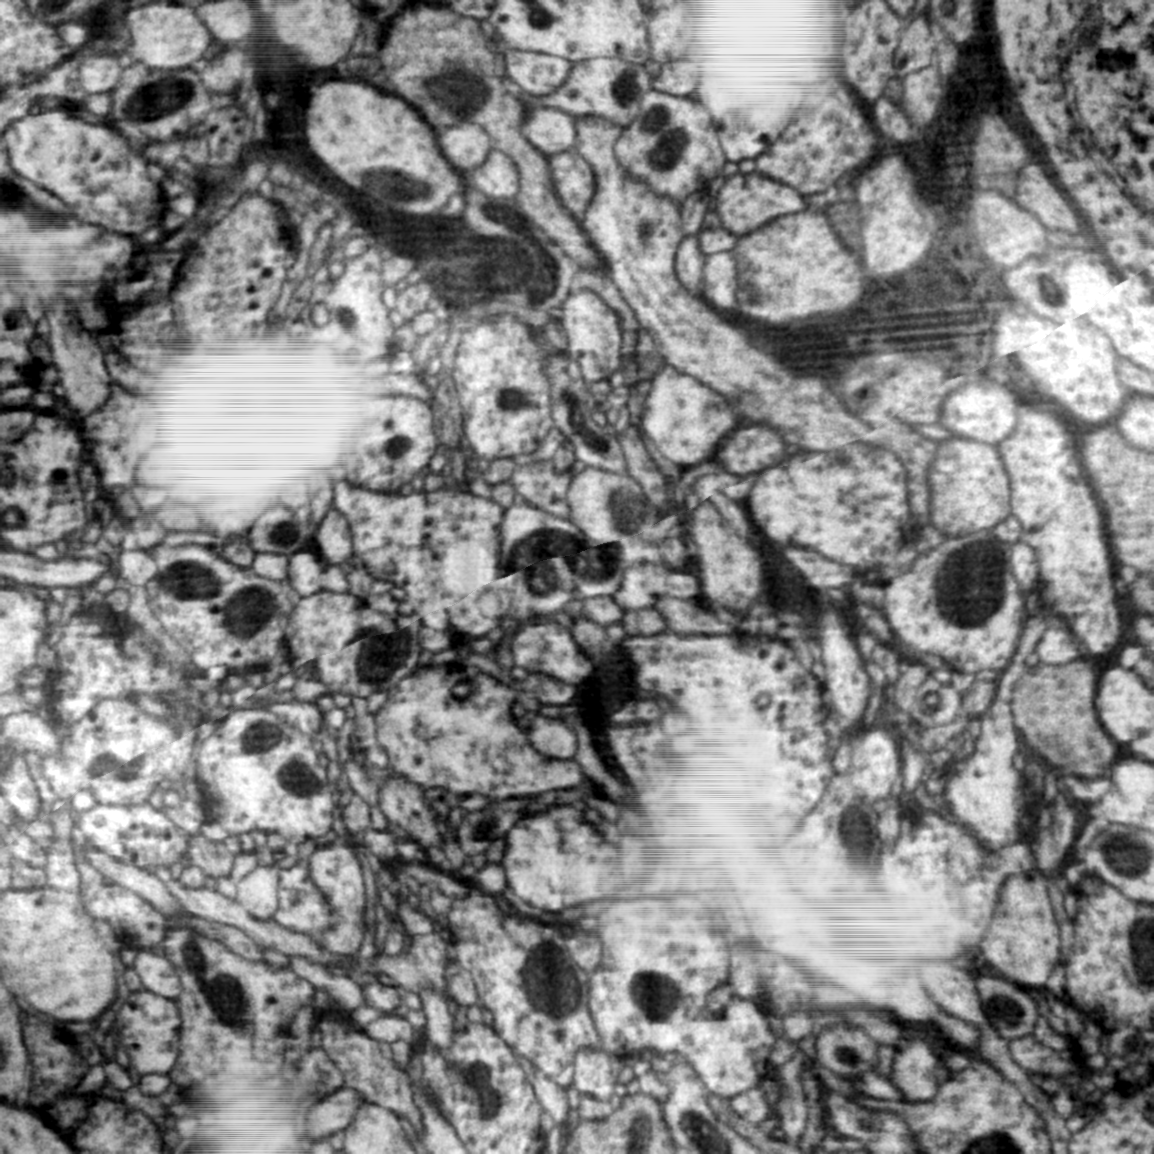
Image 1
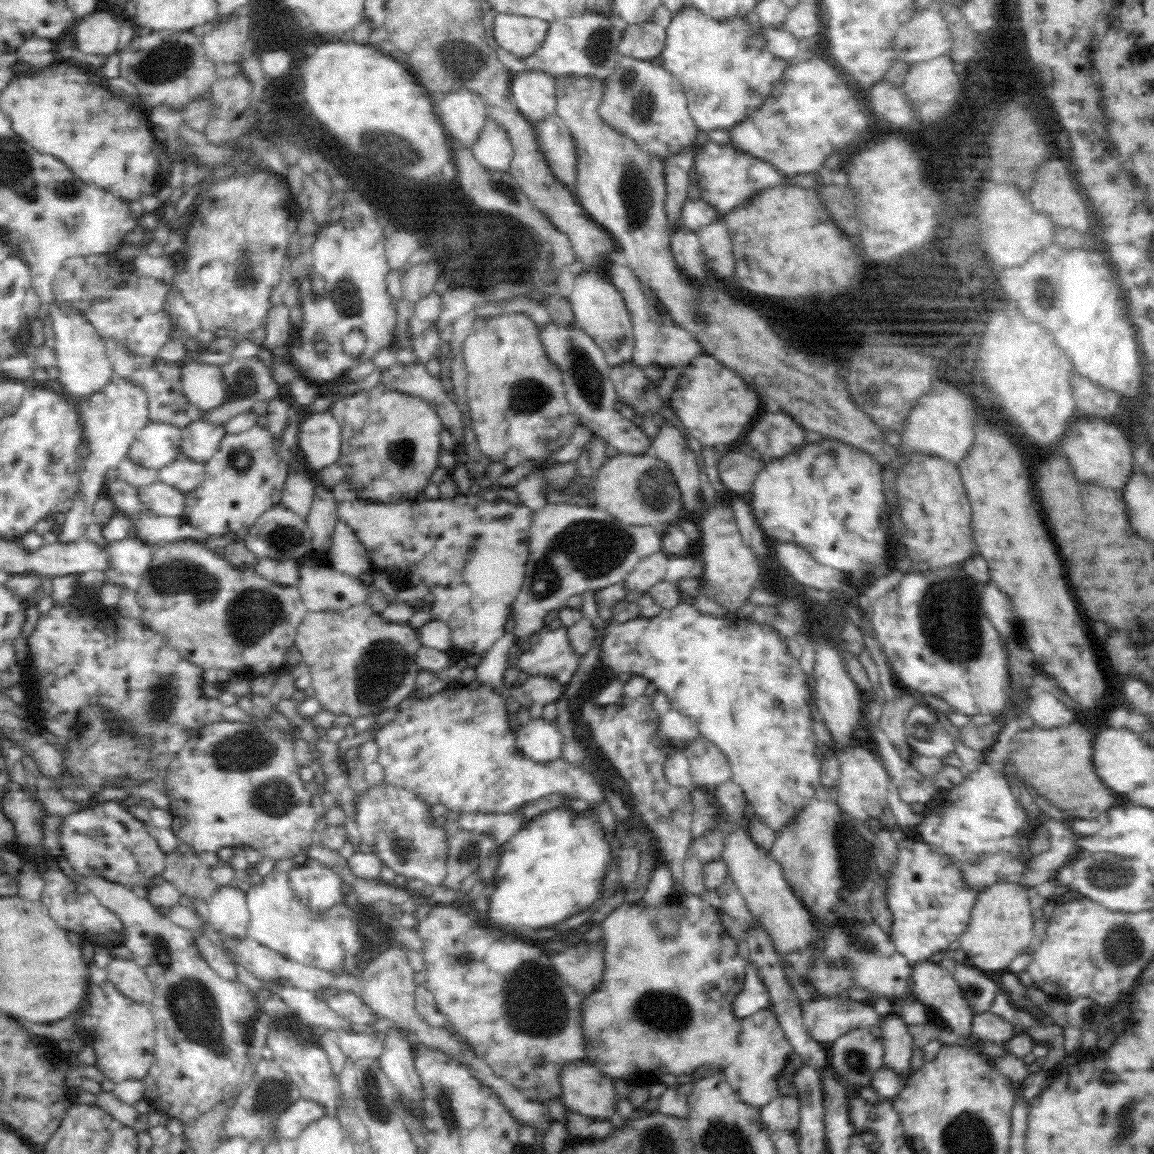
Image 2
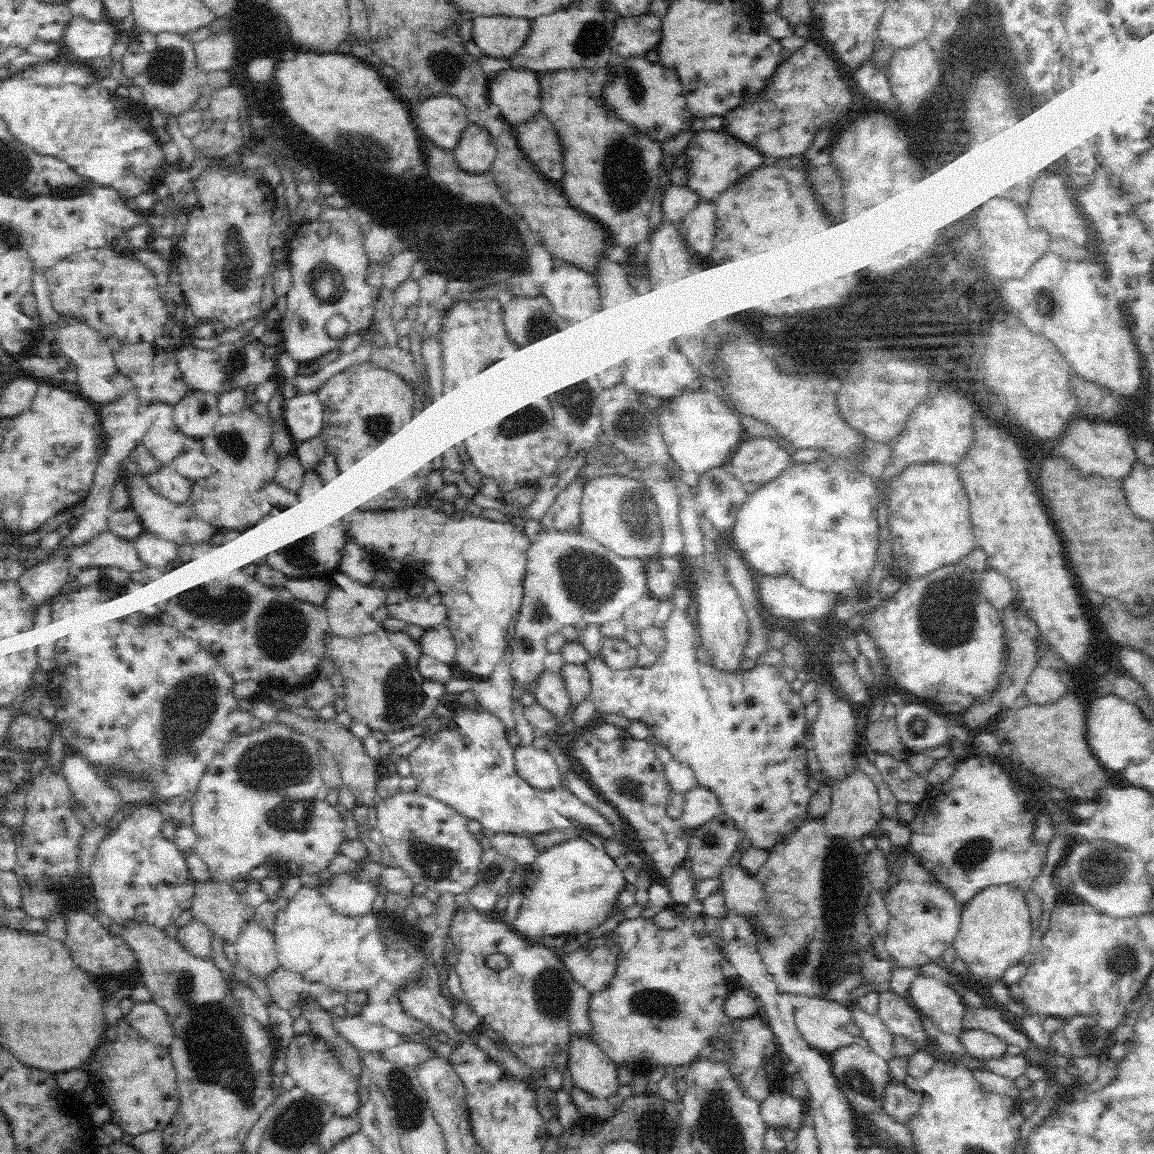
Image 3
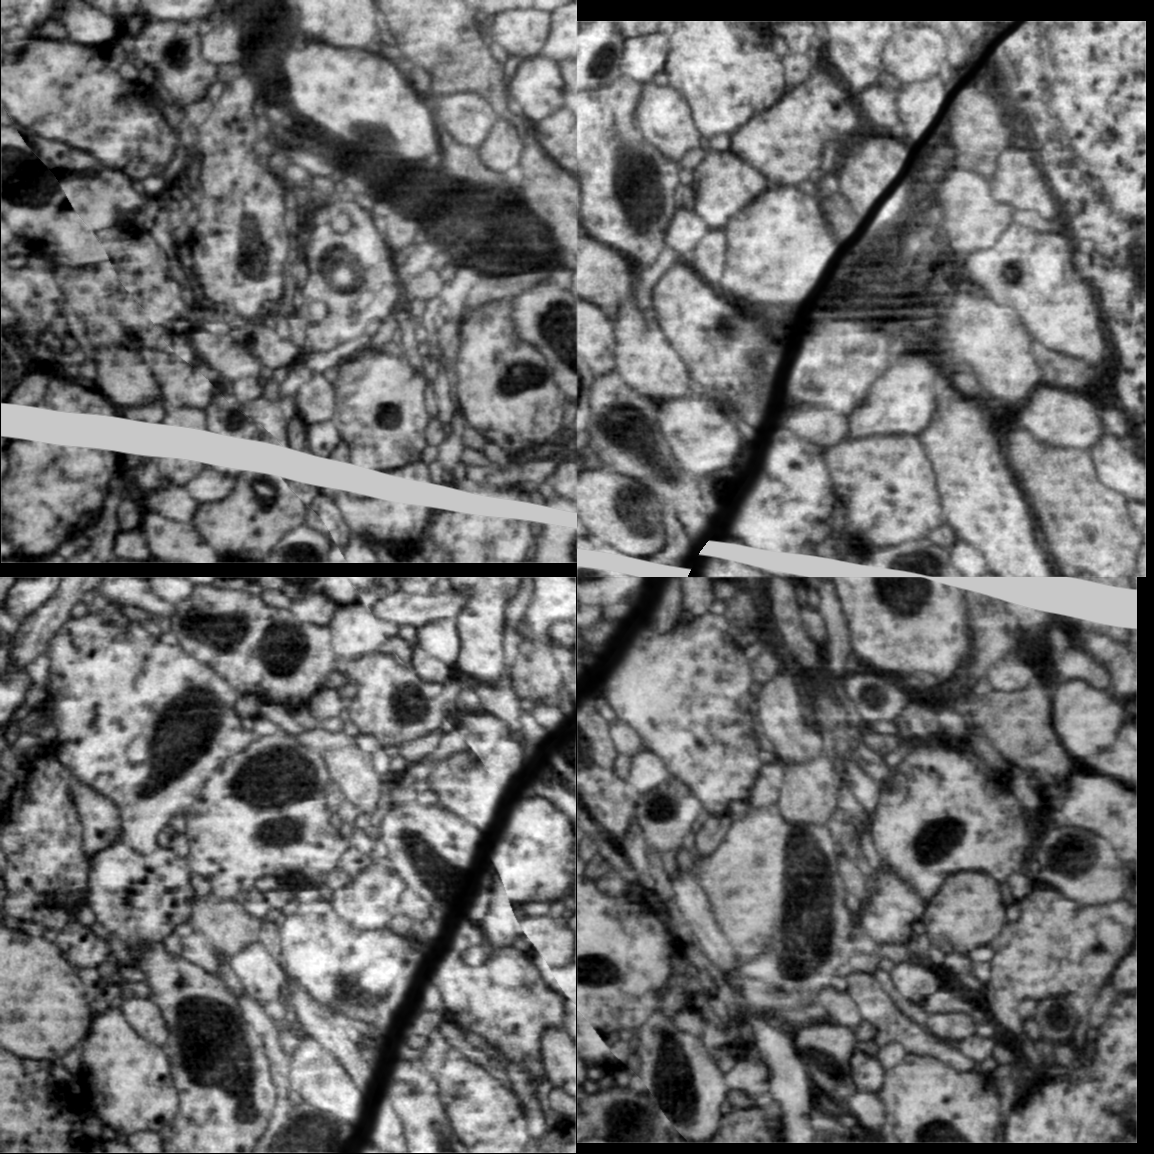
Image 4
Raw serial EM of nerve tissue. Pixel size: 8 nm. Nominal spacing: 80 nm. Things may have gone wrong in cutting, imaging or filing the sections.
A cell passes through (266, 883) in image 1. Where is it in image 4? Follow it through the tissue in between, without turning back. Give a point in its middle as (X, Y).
(260, 973)

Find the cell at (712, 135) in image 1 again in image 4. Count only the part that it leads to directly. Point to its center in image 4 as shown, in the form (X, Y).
(662, 116)

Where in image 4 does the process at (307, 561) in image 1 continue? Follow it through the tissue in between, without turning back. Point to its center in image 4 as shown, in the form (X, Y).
(355, 631)

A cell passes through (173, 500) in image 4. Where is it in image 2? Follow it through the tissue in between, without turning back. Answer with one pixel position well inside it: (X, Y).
(164, 502)

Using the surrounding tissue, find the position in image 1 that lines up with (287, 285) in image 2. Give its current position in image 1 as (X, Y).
(286, 309)

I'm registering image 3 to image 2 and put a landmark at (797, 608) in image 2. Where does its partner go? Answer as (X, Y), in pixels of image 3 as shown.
(791, 642)

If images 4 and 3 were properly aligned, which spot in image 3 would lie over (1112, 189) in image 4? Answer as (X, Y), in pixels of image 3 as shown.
(1140, 214)

